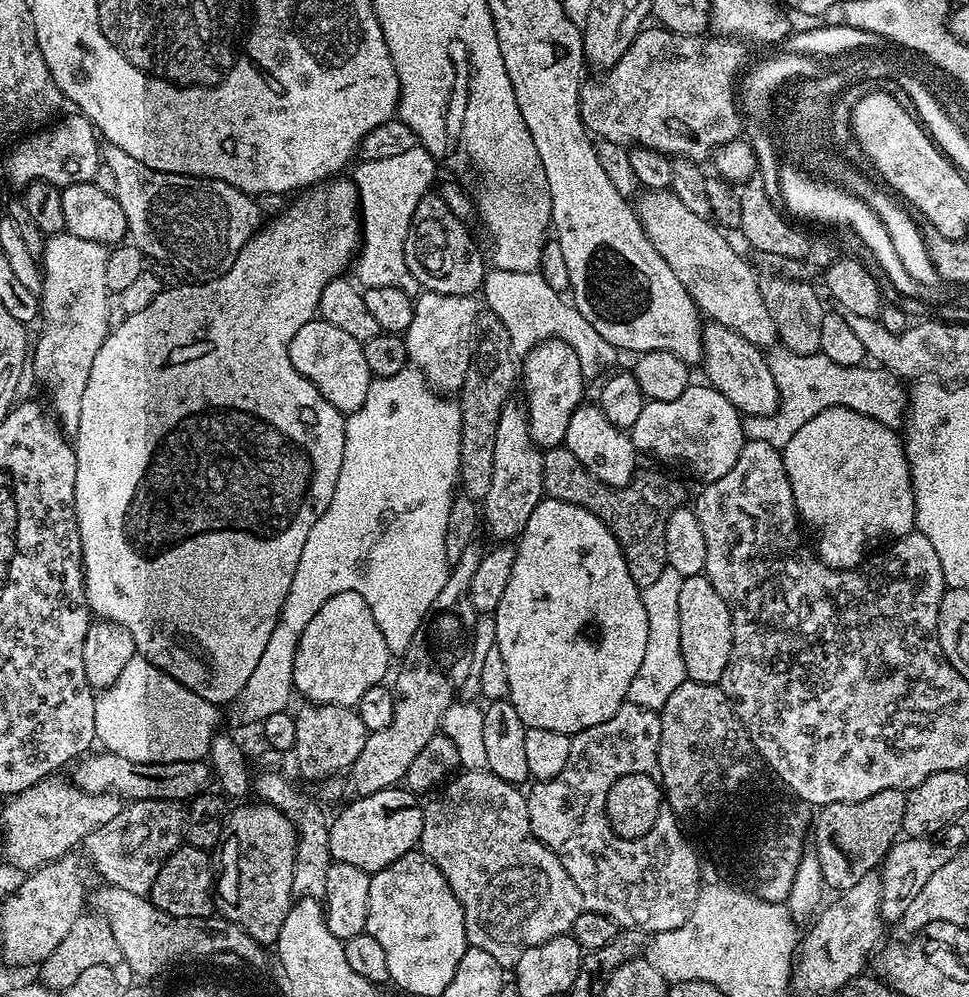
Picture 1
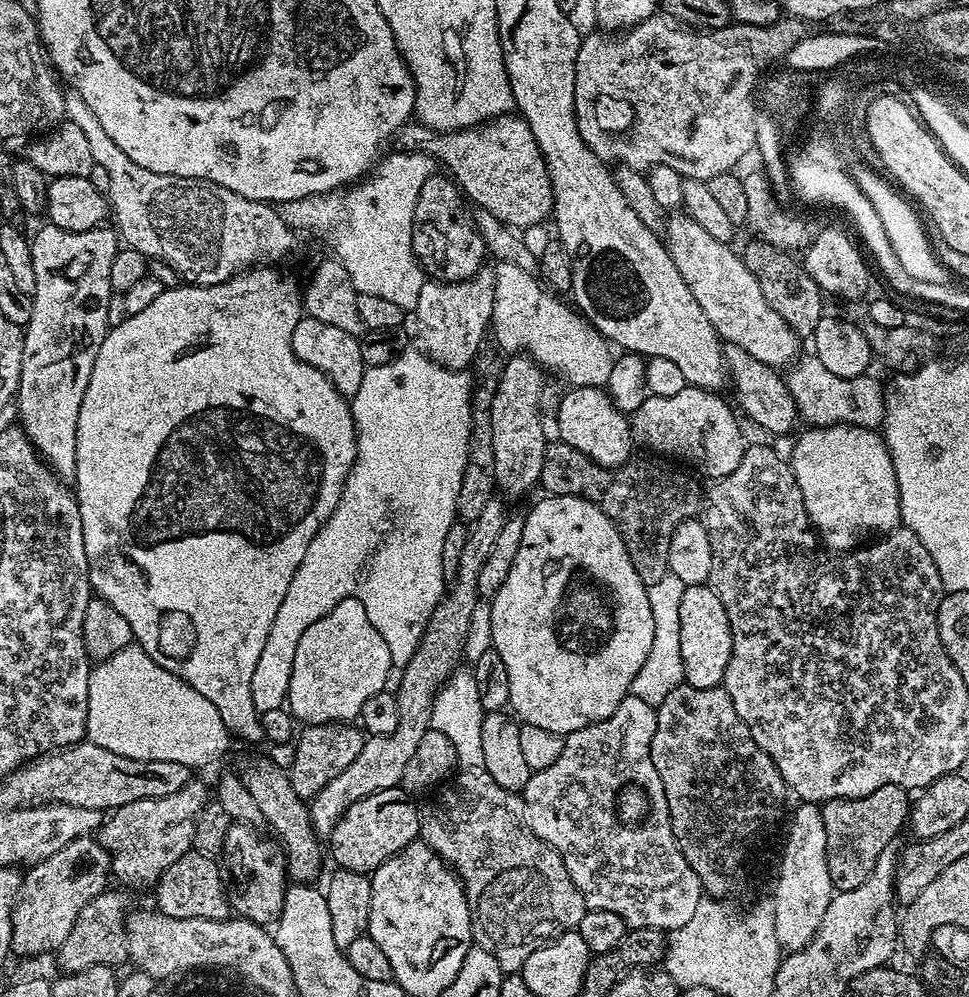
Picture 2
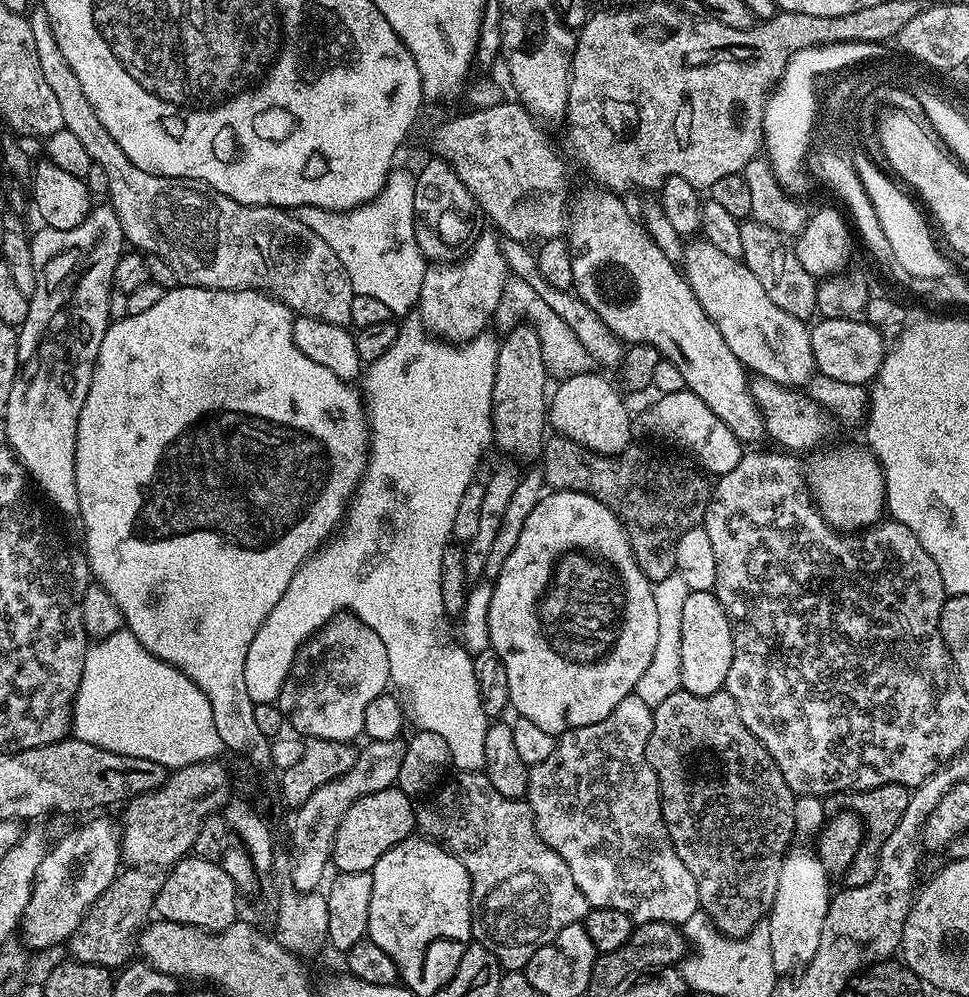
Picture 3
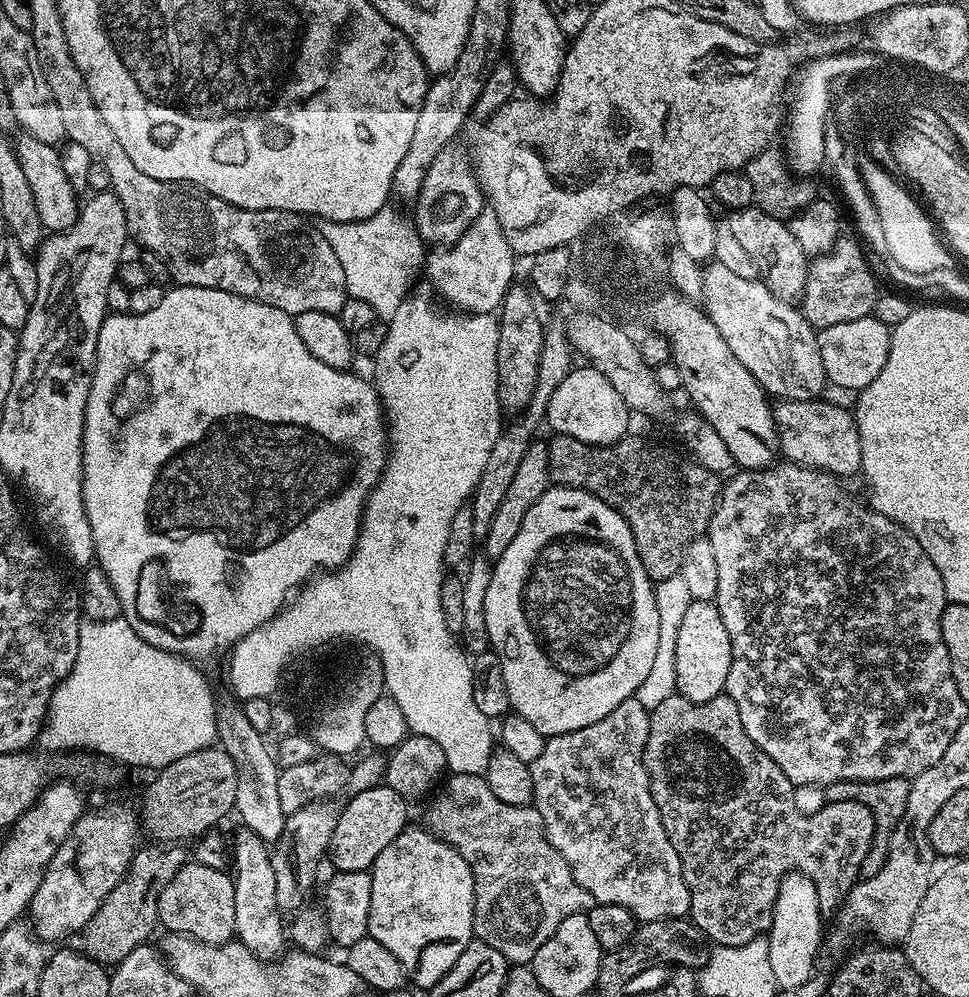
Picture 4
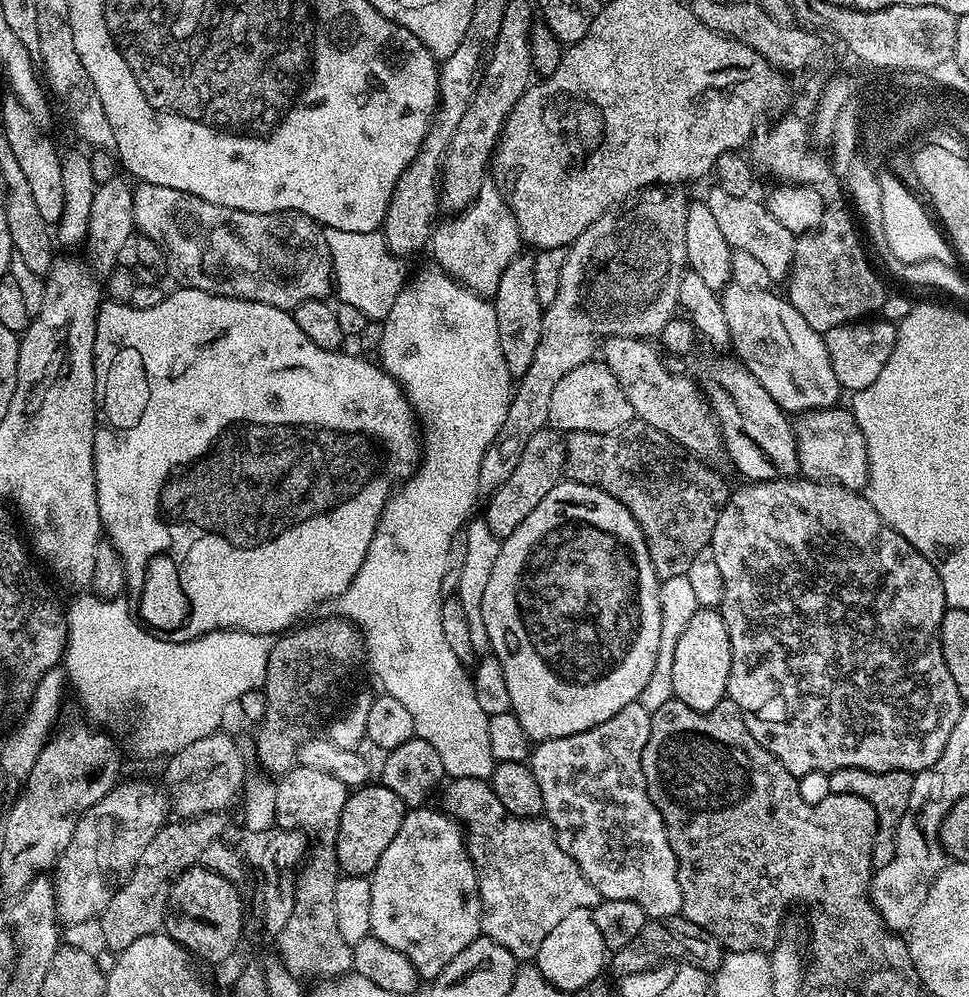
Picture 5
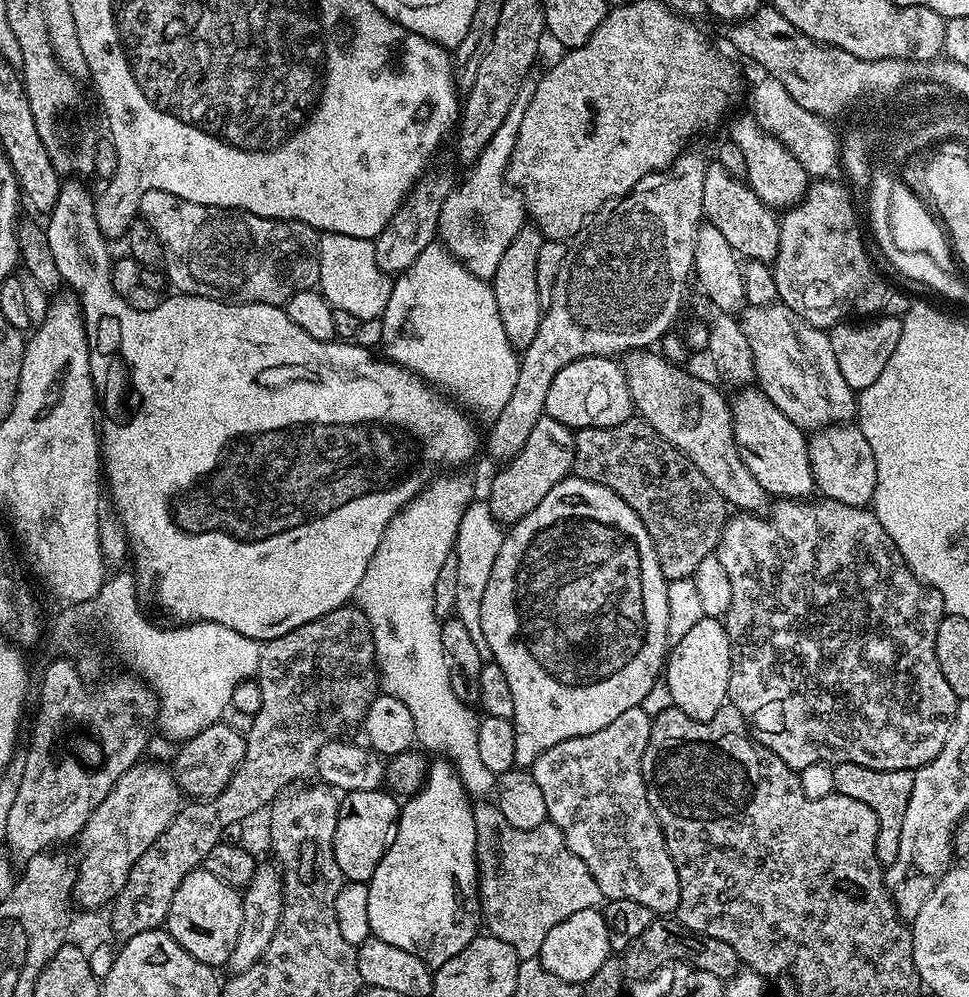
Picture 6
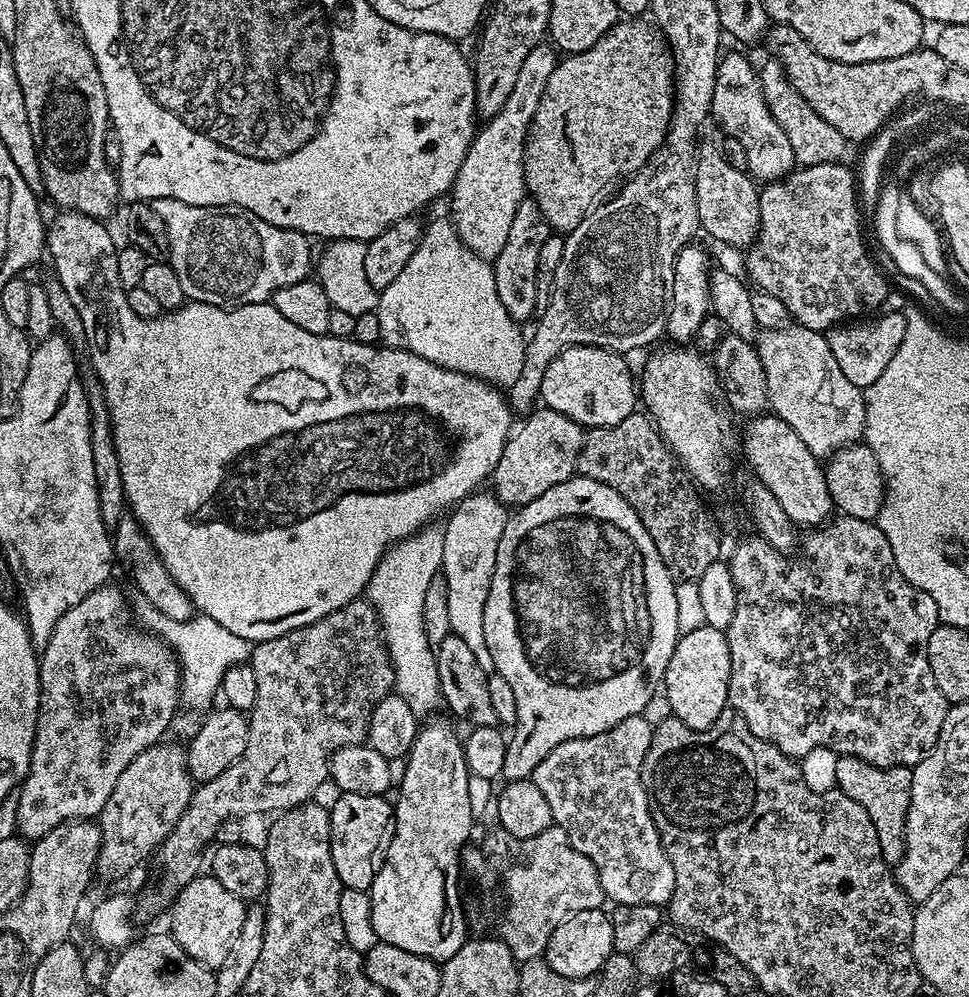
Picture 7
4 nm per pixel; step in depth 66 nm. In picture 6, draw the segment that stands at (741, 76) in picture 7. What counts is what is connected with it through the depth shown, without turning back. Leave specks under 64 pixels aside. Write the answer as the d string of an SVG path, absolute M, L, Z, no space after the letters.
M745 114L732 124L730 138L742 149L746 158L746 183L758 194L758 198L769 209L787 210L803 197L810 183L810 174L794 158L778 138L774 138L759 124L755 116Z

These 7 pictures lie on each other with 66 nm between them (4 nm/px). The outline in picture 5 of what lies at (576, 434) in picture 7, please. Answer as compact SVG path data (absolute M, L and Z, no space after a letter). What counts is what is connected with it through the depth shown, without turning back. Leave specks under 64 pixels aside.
M545 426L538 429L526 442L526 450L522 450L522 459L519 460L518 466L514 466L514 471L510 473L510 478L498 486L487 497L488 509L482 512L482 519L490 526L490 530L495 534L499 541L505 540L528 514L554 490L554 486L561 483L562 473L564 470L564 436Z

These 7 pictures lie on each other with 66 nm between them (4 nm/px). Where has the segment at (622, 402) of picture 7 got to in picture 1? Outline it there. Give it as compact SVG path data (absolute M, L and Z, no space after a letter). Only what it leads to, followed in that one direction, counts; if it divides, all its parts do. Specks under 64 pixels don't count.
M585 402L574 410L570 426L566 426L563 447L572 451L574 458L578 458L578 462L582 462L594 478L612 488L625 488L638 471L638 453L632 445L631 435L625 429L614 426L595 403Z

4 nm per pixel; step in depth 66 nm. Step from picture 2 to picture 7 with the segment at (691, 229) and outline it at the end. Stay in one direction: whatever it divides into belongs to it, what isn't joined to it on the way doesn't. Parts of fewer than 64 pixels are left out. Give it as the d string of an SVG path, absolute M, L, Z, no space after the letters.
M788 322L784 327L763 329L754 345L761 358L762 369L765 370L771 411L780 416L782 422L786 422L786 426L790 426L790 430L794 430L794 434L806 442L806 446L810 446L815 456L827 458L863 437L866 422L864 393L842 374L824 332L815 332L798 323Z

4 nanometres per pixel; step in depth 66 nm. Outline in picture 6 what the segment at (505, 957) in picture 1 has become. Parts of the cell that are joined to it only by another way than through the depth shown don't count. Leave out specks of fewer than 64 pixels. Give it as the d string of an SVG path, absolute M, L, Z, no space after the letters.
M480 802L472 809L474 830L476 831L476 866L478 869L478 908L482 913L484 924L491 935L496 936L506 946L510 946L521 960L539 957L542 942L546 934L558 926L558 922L566 922L570 914L578 914L578 910L600 908L602 897L598 890L598 882L586 870L586 862L578 858L566 846L566 838L562 838L562 830L551 822L542 826L534 826L534 830L518 830L502 818L502 810L495 803Z

